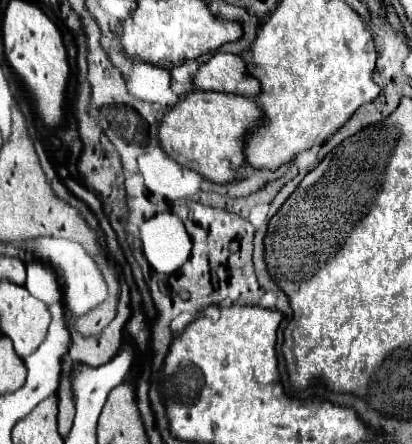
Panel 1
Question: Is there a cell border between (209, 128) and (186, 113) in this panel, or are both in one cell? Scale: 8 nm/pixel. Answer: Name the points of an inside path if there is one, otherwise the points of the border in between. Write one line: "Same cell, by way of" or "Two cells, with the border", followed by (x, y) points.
Same cell, by way of (189, 107)

